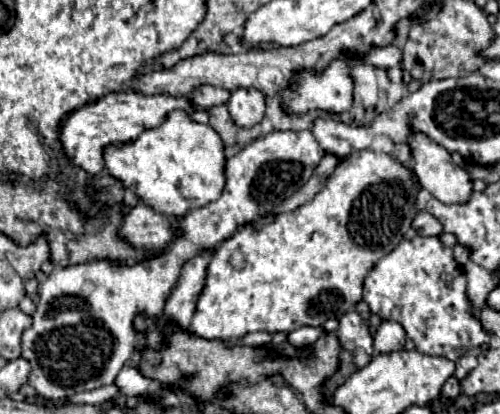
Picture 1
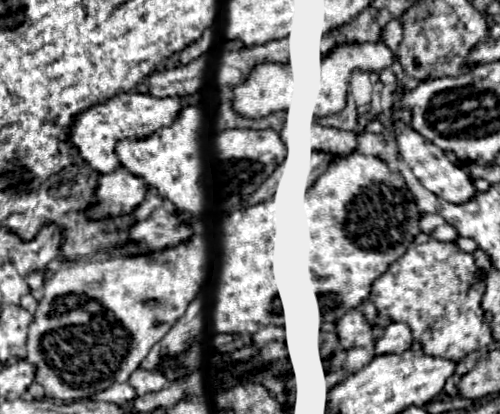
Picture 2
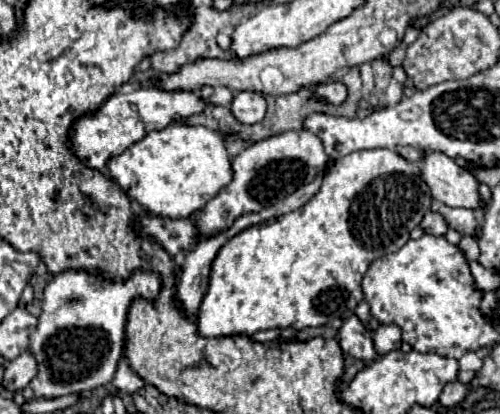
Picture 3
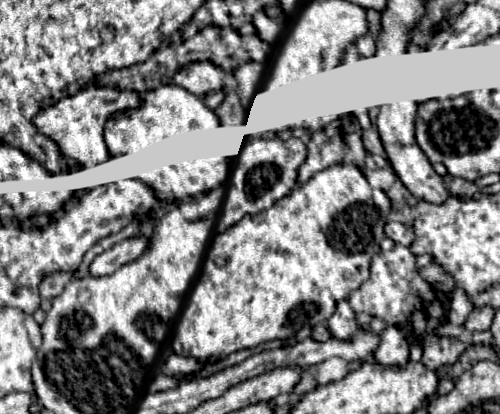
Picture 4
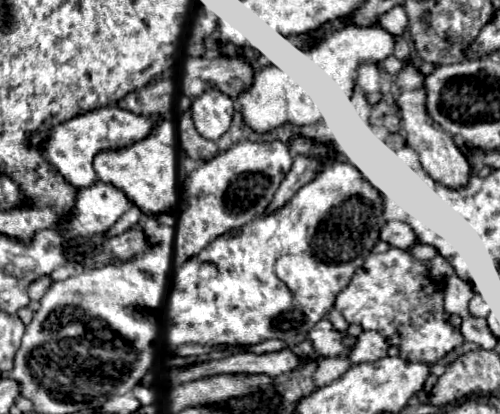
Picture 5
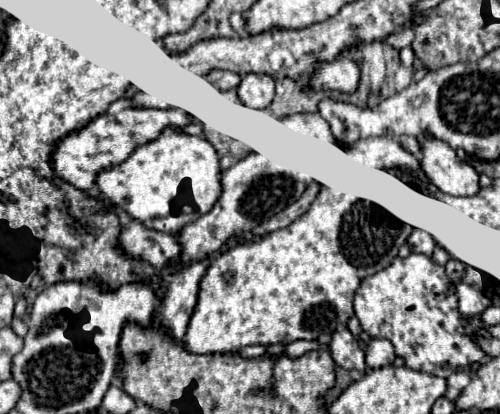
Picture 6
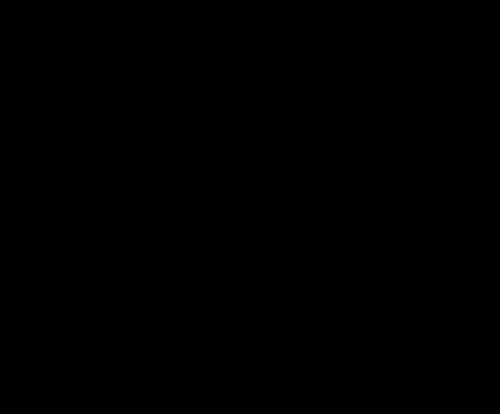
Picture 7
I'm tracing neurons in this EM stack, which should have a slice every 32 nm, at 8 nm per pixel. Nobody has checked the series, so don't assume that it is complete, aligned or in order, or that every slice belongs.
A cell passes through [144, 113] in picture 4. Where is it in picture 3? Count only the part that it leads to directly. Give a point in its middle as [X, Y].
[172, 173]

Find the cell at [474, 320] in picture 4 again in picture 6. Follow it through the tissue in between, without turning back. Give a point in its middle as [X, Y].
[494, 316]

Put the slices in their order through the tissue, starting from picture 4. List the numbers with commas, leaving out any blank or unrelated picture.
4, 5, 2, 1, 6, 3

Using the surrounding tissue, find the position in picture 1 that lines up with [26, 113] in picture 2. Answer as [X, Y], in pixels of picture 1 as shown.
[11, 113]

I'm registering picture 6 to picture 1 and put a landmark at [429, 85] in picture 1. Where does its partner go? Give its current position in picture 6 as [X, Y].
[438, 69]

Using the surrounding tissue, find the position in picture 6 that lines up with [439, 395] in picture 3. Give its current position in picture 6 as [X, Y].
[429, 412]

